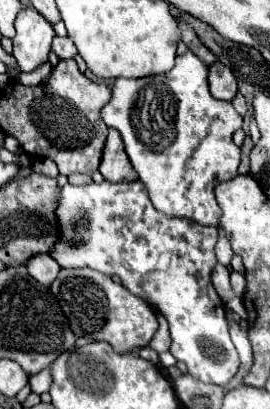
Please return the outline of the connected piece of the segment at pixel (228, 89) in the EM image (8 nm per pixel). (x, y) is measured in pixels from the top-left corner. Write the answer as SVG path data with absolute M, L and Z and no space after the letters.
M220 62L212 64L210 70L208 70L208 84L210 84L210 94L216 98L216 100L226 100L230 102L238 88L236 88L236 78L232 74L232 70Z

